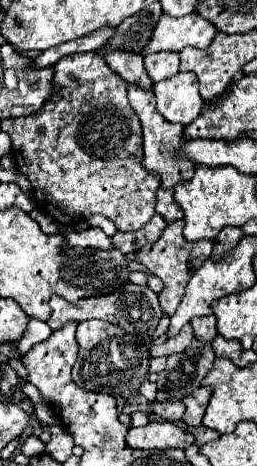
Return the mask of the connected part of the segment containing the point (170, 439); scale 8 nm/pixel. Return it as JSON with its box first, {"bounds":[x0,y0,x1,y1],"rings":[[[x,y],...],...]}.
{"bounds":[127,422,193,450],"rings":[[[149,422],[143,428],[131,428],[127,444],[139,450],[187,448],[193,444],[193,436],[175,422]]]}

